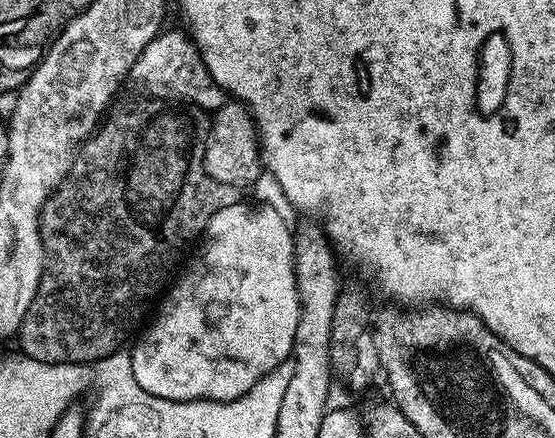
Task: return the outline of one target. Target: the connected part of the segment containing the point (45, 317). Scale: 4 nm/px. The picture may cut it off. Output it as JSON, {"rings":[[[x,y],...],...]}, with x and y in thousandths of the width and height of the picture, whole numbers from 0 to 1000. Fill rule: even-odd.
{"rings":[[[243,231],[229,242],[225,253],[211,251],[204,263],[198,258],[180,281],[173,304],[144,326],[132,368],[124,372],[124,395],[88,445],[74,479],[74,555],[81,578],[81,610],[74,614],[63,685],[56,685],[56,703],[49,703],[49,721],[41,721],[34,756],[36,806],[47,817],[61,817],[85,831],[166,831],[213,806],[223,792],[218,788],[241,769],[240,735],[250,733],[268,705],[268,715],[277,705],[276,671],[283,671],[283,653],[297,644],[297,626],[305,626],[305,607],[312,607],[319,571],[326,571],[326,562],[333,562],[333,553],[341,553],[341,543],[355,534],[348,516],[362,516],[362,507],[369,507],[369,498],[377,498],[377,489],[384,489],[391,470],[420,461],[420,443],[407,443],[405,432],[371,388],[355,388],[355,370],[341,370],[341,352],[348,352],[348,324],[341,324],[341,288],[333,288],[333,279],[326,279],[326,269],[312,260],[312,251],[290,251],[290,242],[249,242]]]}

